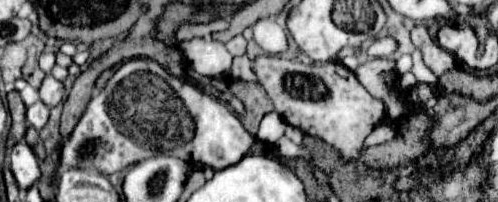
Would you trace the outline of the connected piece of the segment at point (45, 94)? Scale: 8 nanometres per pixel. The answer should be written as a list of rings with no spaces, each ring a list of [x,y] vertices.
[[[48,74],[40,86],[40,98],[46,106],[56,106],[64,98],[64,84]]]

